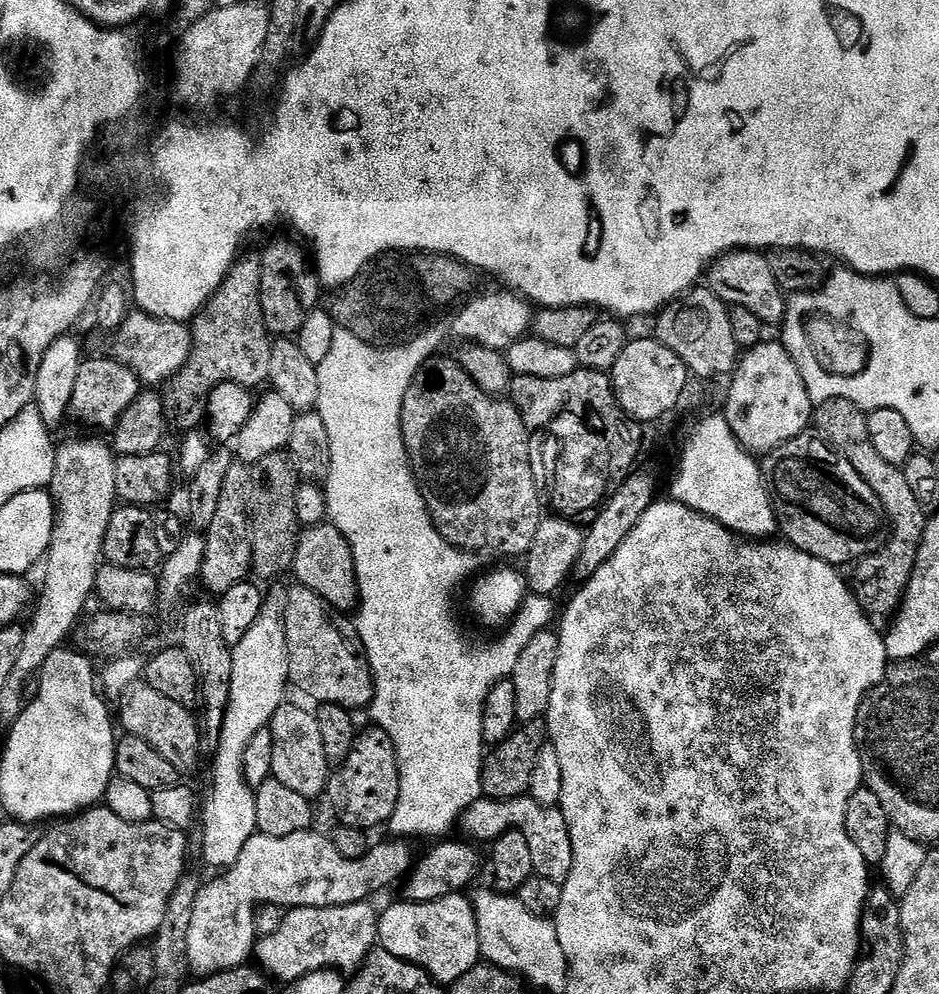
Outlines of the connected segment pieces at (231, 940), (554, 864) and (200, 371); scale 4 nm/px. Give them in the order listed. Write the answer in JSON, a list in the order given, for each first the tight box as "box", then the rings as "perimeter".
[{"box":[188,830,409,977],"perimeter":[[[317,830],[286,834],[286,838],[270,838],[259,834],[250,838],[238,854],[238,862],[227,869],[217,880],[203,885],[194,902],[194,918],[190,918],[188,943],[188,967],[197,977],[213,976],[215,972],[225,972],[243,968],[253,959],[256,947],[256,914],[266,904],[273,904],[285,910],[290,908],[333,908],[347,904],[365,903],[375,892],[388,888],[396,879],[409,871],[408,848],[403,839],[389,839],[389,844],[373,843],[368,852],[357,860],[347,860],[334,850],[331,839]]]},{"box":[462,796,574,885],"perimeter":[[[519,796],[513,800],[475,800],[462,817],[463,835],[469,841],[491,842],[497,840],[503,832],[518,831],[526,838],[530,846],[530,858],[534,861],[534,873],[542,878],[550,878],[550,882],[563,885],[570,874],[574,862],[574,850],[570,842],[570,830],[566,826],[566,818],[559,807],[539,804],[531,796]]]},{"box":[163,255,273,434],"perimeter":[[[255,255],[246,256],[237,259],[222,286],[218,286],[216,293],[192,317],[190,358],[163,389],[164,411],[174,417],[175,431],[177,428],[180,434],[201,427],[206,418],[208,396],[214,386],[234,382],[256,390],[260,383],[263,385],[267,381],[273,341],[262,318],[260,262]]]}]

